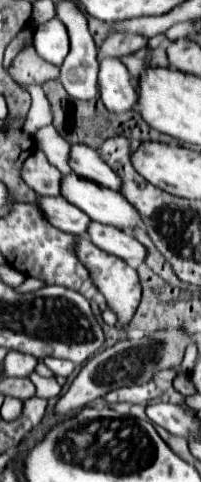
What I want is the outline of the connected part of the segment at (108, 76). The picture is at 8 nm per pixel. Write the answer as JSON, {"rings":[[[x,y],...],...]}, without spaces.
{"rings":[[[117,58],[99,60],[99,92],[103,104],[111,112],[131,110],[137,102],[137,88],[125,64]]]}

